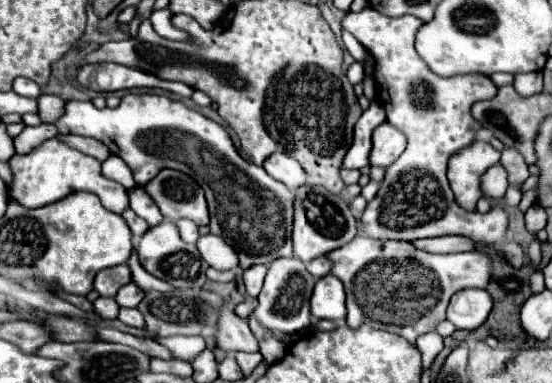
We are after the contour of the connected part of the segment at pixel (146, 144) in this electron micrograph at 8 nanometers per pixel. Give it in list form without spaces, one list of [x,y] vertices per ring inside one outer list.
[[[125,95],[117,109],[97,109],[91,101],[67,101],[65,115],[55,123],[61,135],[83,135],[95,137],[109,145],[111,153],[121,157],[129,169],[133,171],[135,183],[145,185],[151,181],[161,169],[171,167],[193,177],[205,191],[209,213],[211,213],[211,233],[223,237],[239,255],[239,271],[249,269],[251,265],[263,263],[269,265],[279,257],[293,257],[291,245],[291,227],[293,227],[293,191],[289,191],[283,183],[275,181],[265,173],[263,167],[245,161],[227,131],[211,121],[209,117],[185,107],[179,101],[171,101],[163,95]]]

